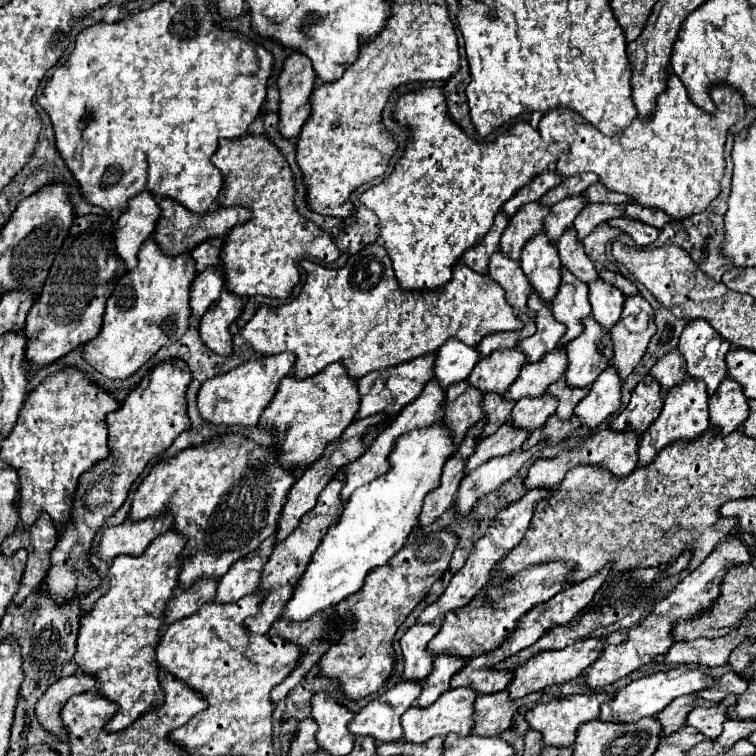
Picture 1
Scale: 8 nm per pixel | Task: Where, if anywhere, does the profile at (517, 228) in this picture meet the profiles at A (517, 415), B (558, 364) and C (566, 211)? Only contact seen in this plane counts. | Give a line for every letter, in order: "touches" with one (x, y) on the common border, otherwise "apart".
A: apart
B: apart
C: touches (544, 218)

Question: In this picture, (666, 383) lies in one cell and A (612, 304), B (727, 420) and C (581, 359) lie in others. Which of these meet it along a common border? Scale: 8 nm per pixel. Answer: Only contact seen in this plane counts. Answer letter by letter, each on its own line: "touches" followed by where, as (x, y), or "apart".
A: apart
B: apart
C: apart

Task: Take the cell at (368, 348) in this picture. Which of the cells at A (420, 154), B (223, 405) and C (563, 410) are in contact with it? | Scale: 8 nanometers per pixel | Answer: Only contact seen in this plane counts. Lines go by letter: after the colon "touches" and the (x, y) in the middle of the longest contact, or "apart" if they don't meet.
A: touches (413, 290)
B: touches (278, 354)
C: apart

